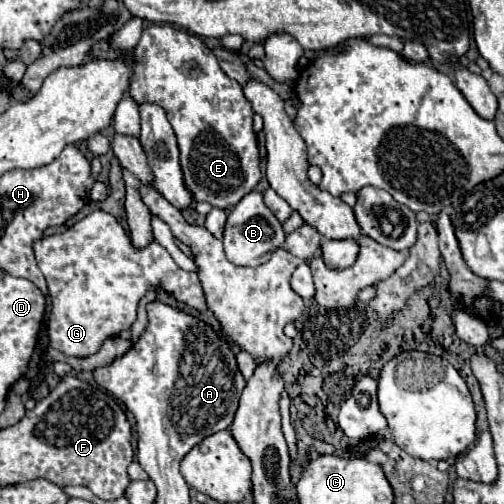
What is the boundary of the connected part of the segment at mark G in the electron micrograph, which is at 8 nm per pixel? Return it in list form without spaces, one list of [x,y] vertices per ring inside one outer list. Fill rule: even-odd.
[[[103,210],[91,212],[63,234],[39,238],[33,252],[51,296],[49,346],[67,356],[95,354],[105,338],[115,338],[119,332],[129,330],[137,318],[137,304],[149,290],[161,288],[181,304],[199,312],[207,310],[197,272],[181,270],[155,240],[145,248],[135,248],[117,218]]]

